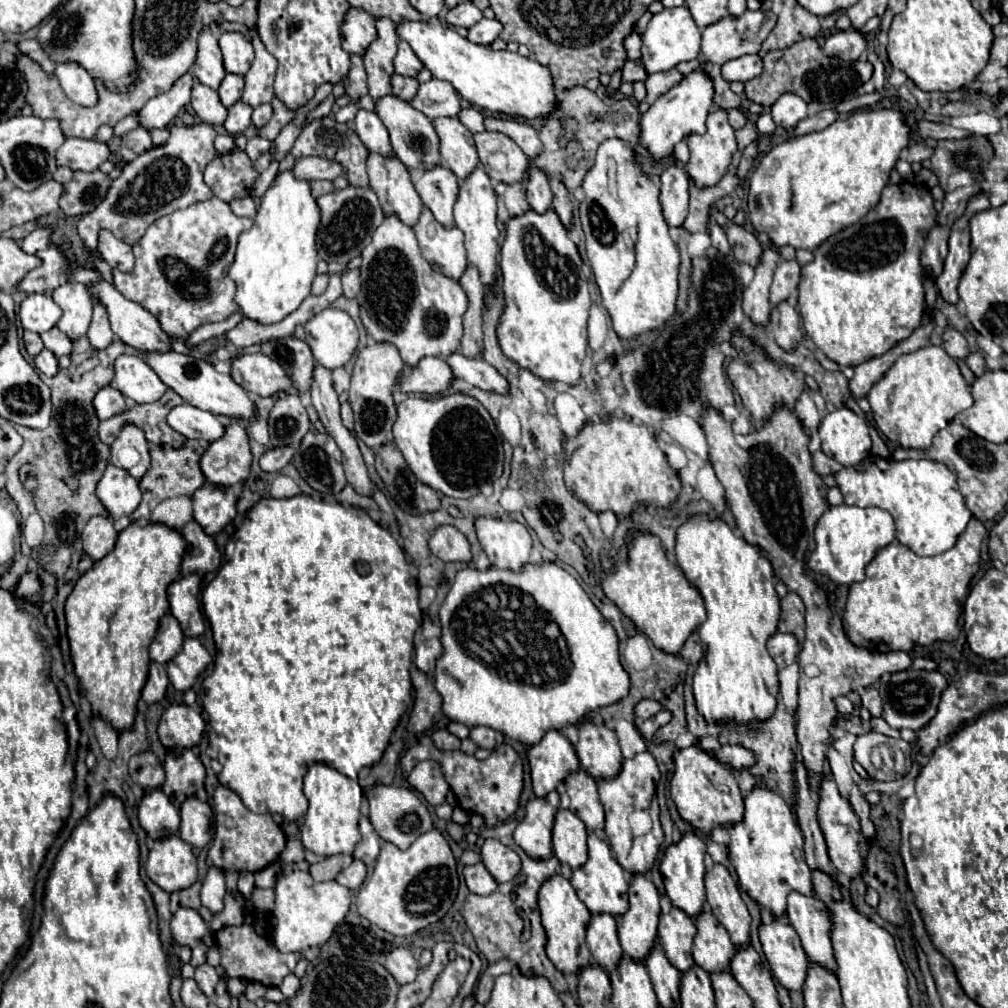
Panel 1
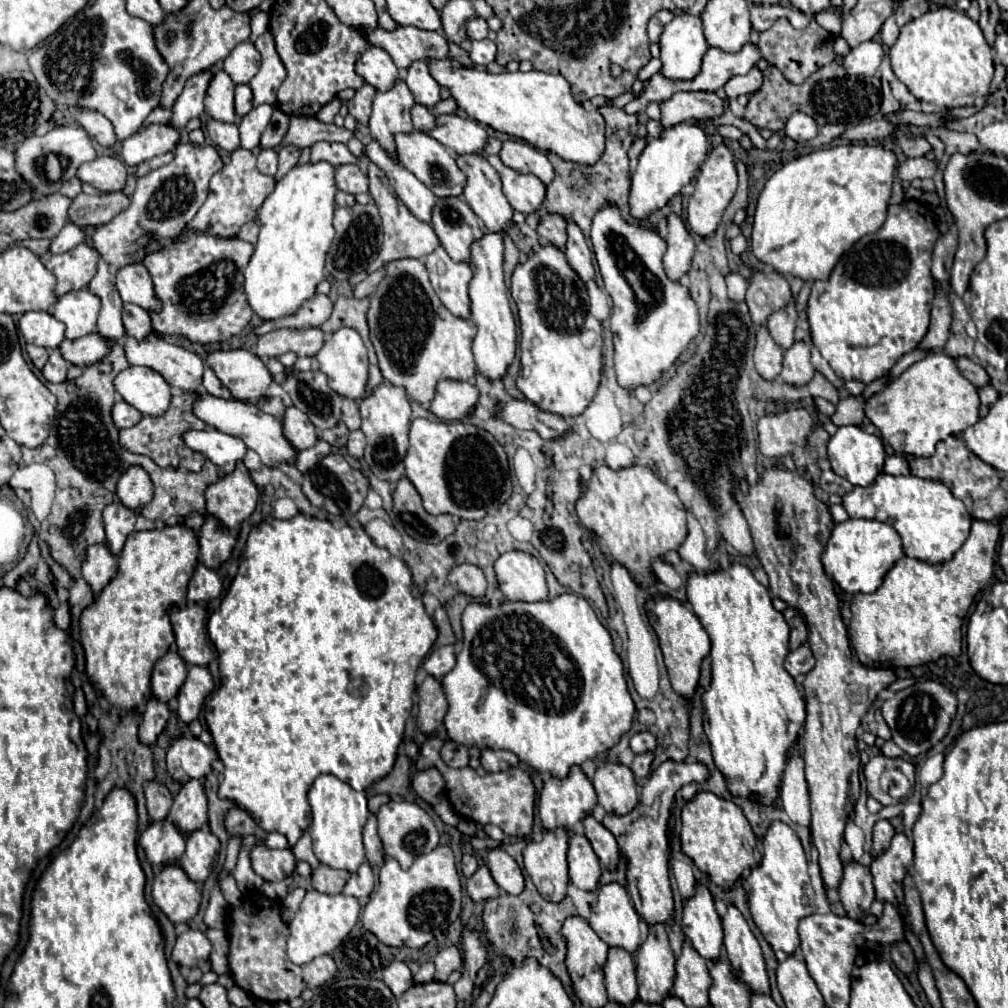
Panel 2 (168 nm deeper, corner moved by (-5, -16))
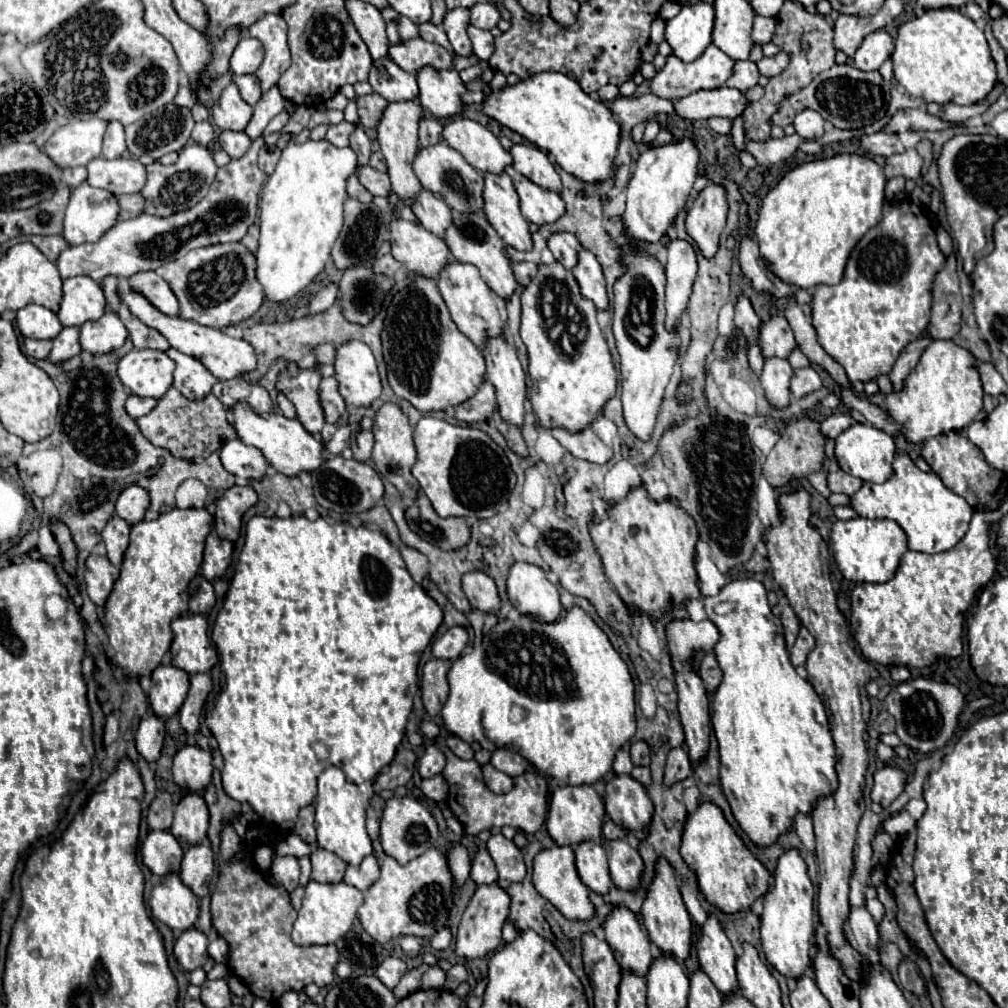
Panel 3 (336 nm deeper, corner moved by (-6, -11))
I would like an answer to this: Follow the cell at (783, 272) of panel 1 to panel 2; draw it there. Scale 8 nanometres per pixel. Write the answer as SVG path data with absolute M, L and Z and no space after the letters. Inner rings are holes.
M790 302L784 310L774 312L768 322L766 328L770 332L770 336L774 338L774 342L782 348L788 350L794 344L794 328L796 328L796 304Z

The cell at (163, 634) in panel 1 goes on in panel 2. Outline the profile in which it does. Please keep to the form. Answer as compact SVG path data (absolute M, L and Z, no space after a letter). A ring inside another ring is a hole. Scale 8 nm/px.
M168 652L166 656L162 656L152 672L152 696L162 702L170 702L172 698L176 698L180 686L186 680L186 672L188 666L176 652Z

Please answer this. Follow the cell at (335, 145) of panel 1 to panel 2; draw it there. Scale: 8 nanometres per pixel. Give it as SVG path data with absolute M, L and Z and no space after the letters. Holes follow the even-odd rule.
M316 142L312 146L312 162L318 160L326 160L334 166L342 166L342 164L360 164L360 158L356 158L346 144L338 144L338 142Z

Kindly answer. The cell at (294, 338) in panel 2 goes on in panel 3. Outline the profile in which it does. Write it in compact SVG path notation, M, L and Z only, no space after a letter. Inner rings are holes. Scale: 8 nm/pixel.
M329 343L317 345L317 347L313 349L313 353L315 353L315 359L317 359L319 363L333 363L333 359L335 359L335 347L329 345Z

